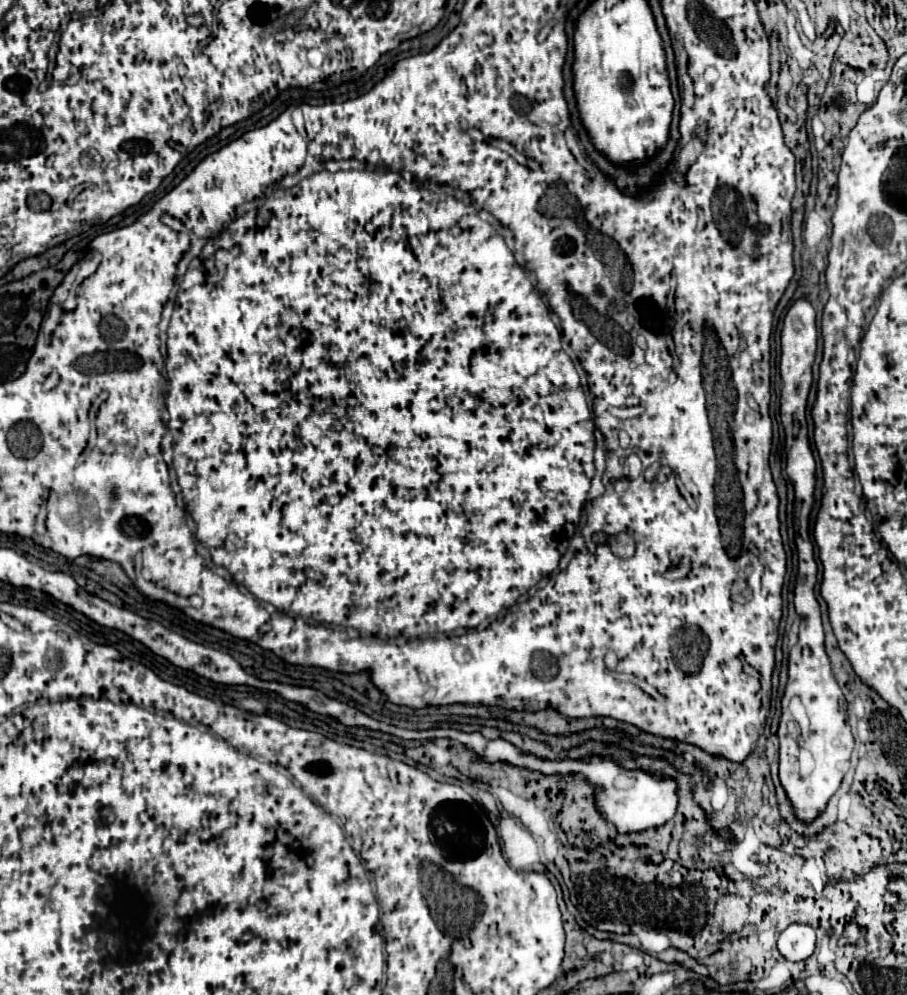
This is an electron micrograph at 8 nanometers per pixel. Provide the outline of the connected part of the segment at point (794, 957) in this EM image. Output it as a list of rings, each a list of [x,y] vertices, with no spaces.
[[[791,923],[777,939],[777,949],[787,961],[805,961],[815,949],[815,931],[803,923]]]

